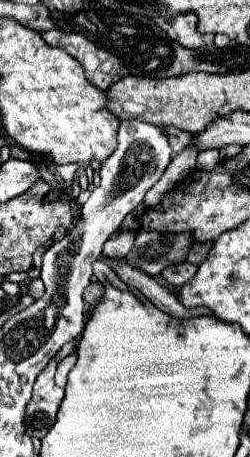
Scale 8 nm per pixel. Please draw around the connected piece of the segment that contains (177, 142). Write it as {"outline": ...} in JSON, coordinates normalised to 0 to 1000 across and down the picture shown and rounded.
{"outline":[[[660,278],[660,291],[676,295],[676,313],[684,313],[692,335],[724,335],[772,304],[772,295],[756,287],[724,287],[700,278]]]}

